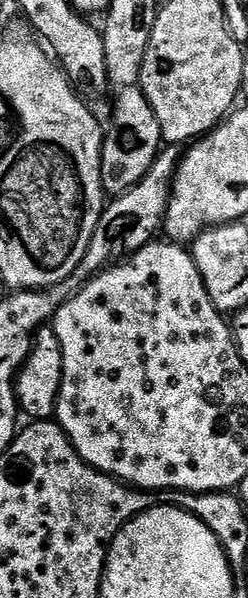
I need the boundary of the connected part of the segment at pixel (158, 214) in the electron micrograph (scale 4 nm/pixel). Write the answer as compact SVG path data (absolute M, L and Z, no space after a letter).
M169 145L158 154L157 160L151 165L151 169L143 177L141 181L135 184L129 191L123 192L116 196L102 210L99 221L95 225L95 233L91 237L91 245L87 245L87 253L83 257L83 261L77 267L76 278L81 281L88 281L93 278L99 271L105 270L114 261L120 261L128 256L136 253L139 249L143 249L154 238L156 231L160 232L165 220L165 211L169 207L170 184L173 182L173 174L177 172L177 164L179 162L179 151L176 146Z

